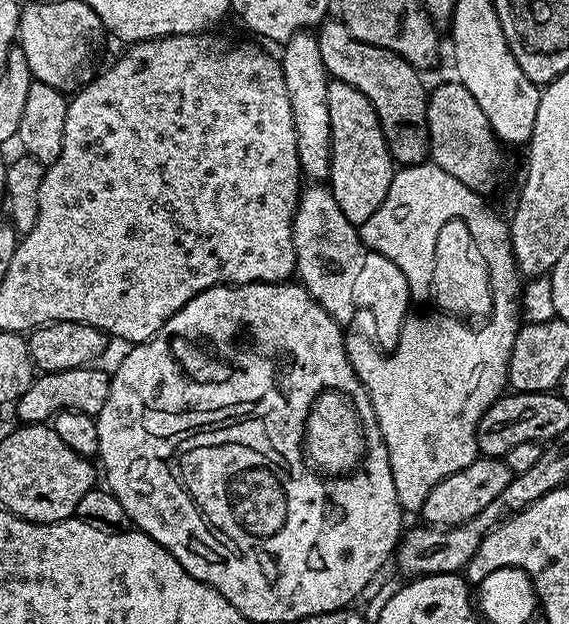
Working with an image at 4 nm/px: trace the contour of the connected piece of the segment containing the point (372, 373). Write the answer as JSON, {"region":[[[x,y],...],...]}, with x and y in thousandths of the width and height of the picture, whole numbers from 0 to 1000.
{"region":[[[750,256],[736,266],[708,266],[698,274],[682,301],[682,314],[633,365],[636,393],[645,402],[678,410],[696,423],[717,449],[722,479],[754,479],[761,446],[761,418],[766,417],[766,378],[787,353],[807,349],[821,356],[822,369],[837,383],[840,402],[847,405],[861,444],[866,490],[858,508],[845,519],[847,529],[824,529],[810,508],[742,503],[736,510],[721,506],[708,519],[699,556],[677,567],[649,534],[606,537],[608,569],[640,615],[671,694],[675,712],[682,718],[682,737],[689,750],[689,776],[696,776],[696,795],[708,819],[740,819],[752,788],[773,776],[794,756],[822,750],[844,732],[840,724],[840,675],[851,667],[854,652],[884,636],[893,619],[889,598],[900,571],[900,551],[907,551],[912,522],[917,514],[917,465],[921,447],[910,438],[907,410],[900,404],[896,359],[888,348],[866,343],[838,304],[826,304],[801,282],[787,282],[780,269]]]}

